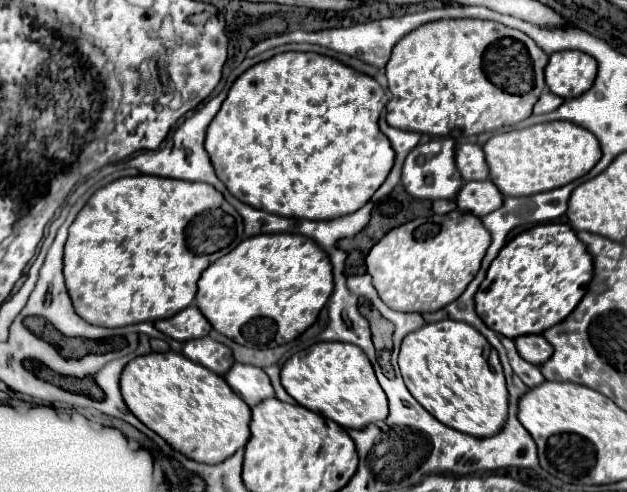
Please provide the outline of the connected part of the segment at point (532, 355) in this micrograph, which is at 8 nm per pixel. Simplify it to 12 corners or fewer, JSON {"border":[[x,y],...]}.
{"border":[[542,334],[520,336],[518,354],[536,366],[552,356]]}

